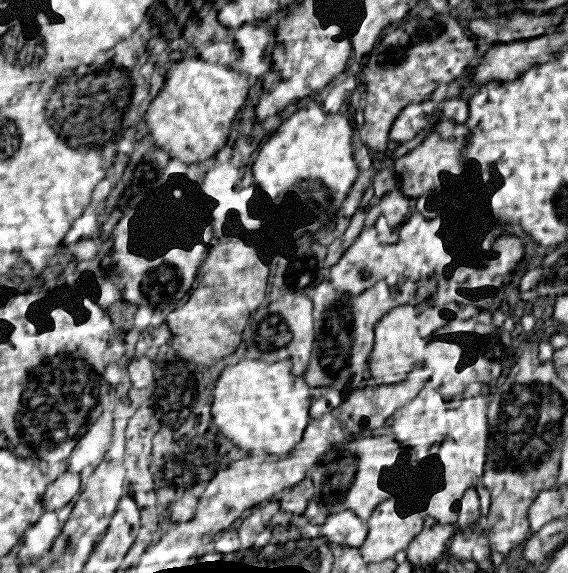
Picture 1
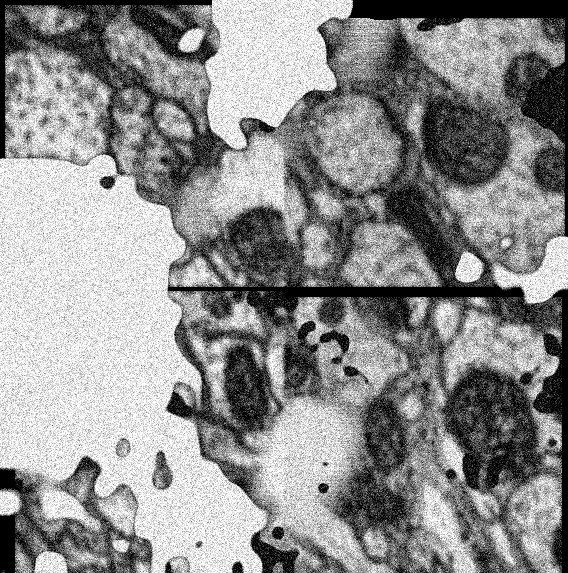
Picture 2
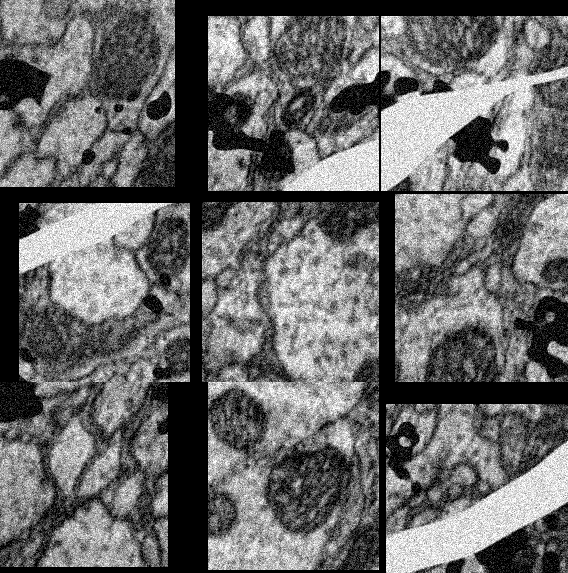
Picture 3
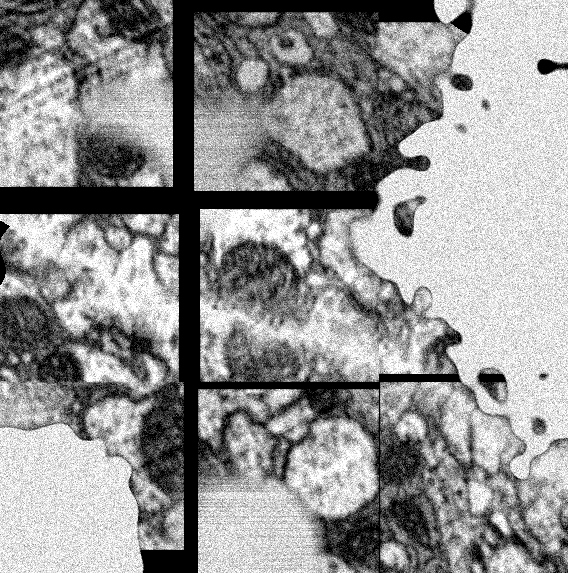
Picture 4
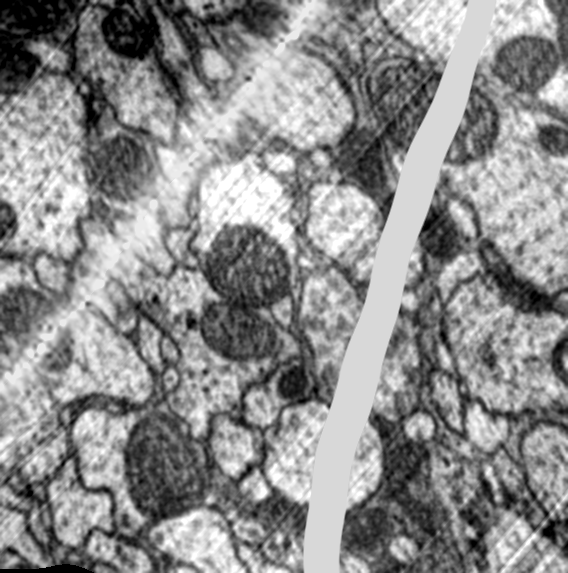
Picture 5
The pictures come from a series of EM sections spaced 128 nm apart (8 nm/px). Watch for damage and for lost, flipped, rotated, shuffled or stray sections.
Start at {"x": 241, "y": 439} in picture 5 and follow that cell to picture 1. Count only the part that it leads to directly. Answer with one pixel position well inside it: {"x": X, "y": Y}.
{"x": 343, "y": 323}

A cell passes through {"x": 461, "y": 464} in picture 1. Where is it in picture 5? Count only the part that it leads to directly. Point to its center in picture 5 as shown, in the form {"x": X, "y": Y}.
{"x": 76, "y": 512}

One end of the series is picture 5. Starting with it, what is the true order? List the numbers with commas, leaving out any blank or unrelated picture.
5, 4, 3, 2, 1

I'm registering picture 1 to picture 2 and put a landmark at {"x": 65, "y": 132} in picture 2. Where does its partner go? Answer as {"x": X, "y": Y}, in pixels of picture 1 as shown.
{"x": 510, "y": 146}

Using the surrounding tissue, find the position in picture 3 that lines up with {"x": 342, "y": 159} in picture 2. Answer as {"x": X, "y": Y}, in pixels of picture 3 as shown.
{"x": 6, "y": 511}

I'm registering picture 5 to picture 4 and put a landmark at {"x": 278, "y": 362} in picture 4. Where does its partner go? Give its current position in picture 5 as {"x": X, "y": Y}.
{"x": 247, "y": 329}

